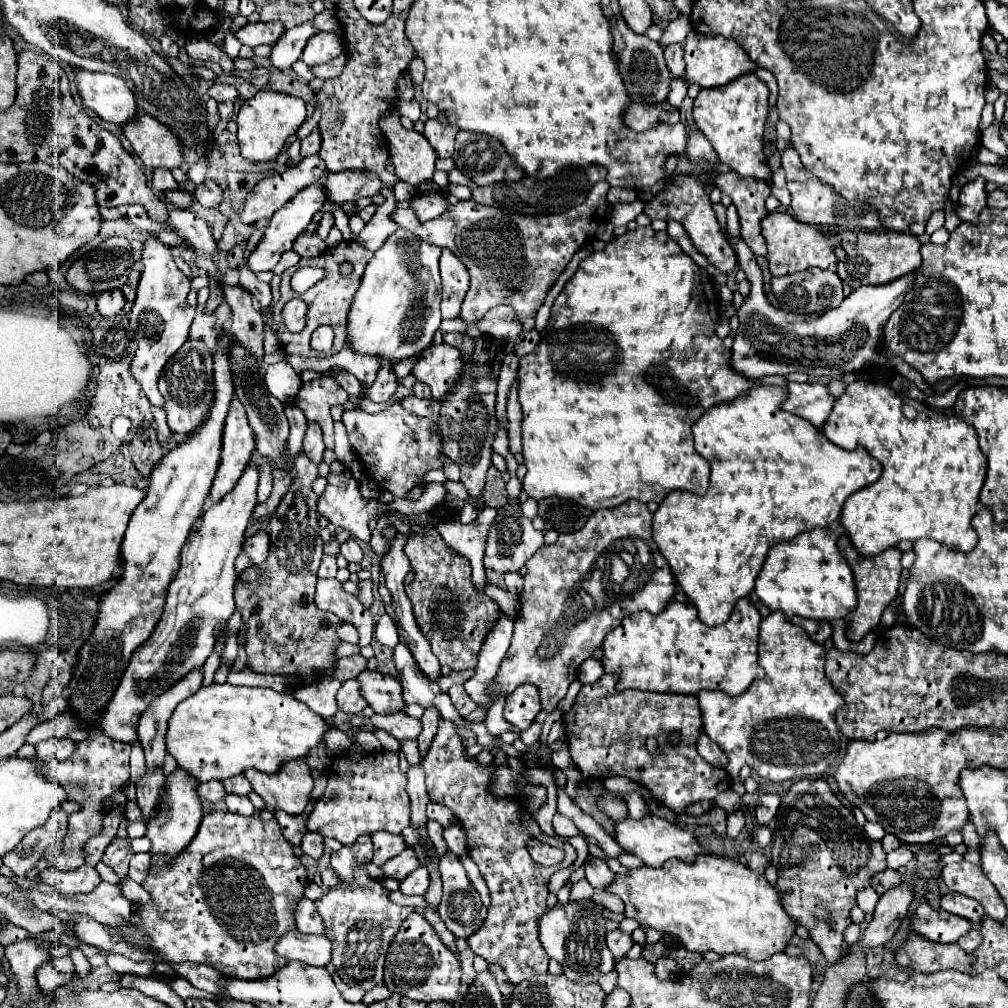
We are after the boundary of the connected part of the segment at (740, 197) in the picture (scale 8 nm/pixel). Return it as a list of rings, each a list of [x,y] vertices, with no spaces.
[[[722,172],[714,178],[716,186],[732,198],[732,204],[738,210],[742,238],[752,248],[754,254],[766,256],[766,244],[760,232],[760,220],[768,216],[764,206],[766,198],[770,196],[770,186],[764,180],[746,180],[736,172]]]

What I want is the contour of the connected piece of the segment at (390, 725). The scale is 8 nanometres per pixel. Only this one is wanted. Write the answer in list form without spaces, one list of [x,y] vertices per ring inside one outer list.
[[[390,714],[390,716],[372,716],[370,722],[378,730],[386,730],[396,740],[416,740],[422,732],[422,722],[418,718],[410,718],[406,714]]]

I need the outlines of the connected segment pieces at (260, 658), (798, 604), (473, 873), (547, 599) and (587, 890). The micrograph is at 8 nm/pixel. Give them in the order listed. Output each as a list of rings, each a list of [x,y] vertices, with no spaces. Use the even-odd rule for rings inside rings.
[[[300,452],[292,472],[294,484],[268,524],[270,556],[264,564],[250,566],[238,576],[234,598],[236,608],[242,612],[242,620],[248,624],[246,656],[250,670],[298,676],[302,680],[312,678],[312,672],[320,670],[320,676],[314,676],[314,682],[322,682],[332,678],[332,668],[336,666],[334,646],[340,620],[330,612],[318,610],[314,604],[316,572],[324,548],[316,514],[318,496],[312,490],[312,482],[318,478],[318,464]]]
[[[814,528],[810,532],[804,532],[802,536],[796,536],[790,542],[776,544],[768,552],[766,564],[762,566],[762,570],[758,574],[756,588],[754,588],[758,598],[770,610],[782,610],[788,620],[792,616],[812,618],[812,620],[836,620],[836,618],[844,618],[848,612],[856,610],[856,606],[858,606],[856,582],[854,582],[854,576],[852,576],[852,570],[850,570],[846,558],[840,554],[840,550],[836,546],[836,540],[838,540],[836,530],[832,530],[832,528]]]
[[[464,854],[464,856],[460,856],[460,862],[462,862],[462,866],[466,868],[466,872],[468,872],[468,878],[470,878],[470,882],[472,882],[472,886],[480,892],[480,896],[482,896],[482,902],[486,902],[488,906],[490,906],[490,898],[488,898],[488,888],[486,888],[486,882],[484,882],[484,878],[482,878],[482,874],[480,874],[480,870],[478,870],[478,866],[470,860],[470,856],[468,854]]]
[[[634,500],[620,504],[620,508],[594,512],[582,530],[574,534],[560,534],[556,544],[542,546],[526,568],[528,574],[524,578],[524,592],[520,594],[520,614],[514,624],[512,644],[502,660],[498,676],[490,684],[490,694],[496,698],[498,690],[506,690],[506,694],[510,694],[520,684],[532,684],[540,690],[542,708],[546,712],[552,712],[558,706],[572,680],[576,680],[578,666],[602,646],[606,634],[614,630],[622,618],[640,610],[662,612],[676,590],[674,574],[652,540],[652,514],[646,504],[638,504]],[[612,556],[618,556],[628,568],[628,576],[618,588],[612,588]],[[584,594],[592,598],[592,604],[584,604]]]
[[[585,877],[573,886],[569,898],[572,902],[582,903],[594,894],[594,888],[588,883]]]

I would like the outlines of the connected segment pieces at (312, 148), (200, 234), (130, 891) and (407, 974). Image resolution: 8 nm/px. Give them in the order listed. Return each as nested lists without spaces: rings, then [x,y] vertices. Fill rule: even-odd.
[[[314,128],[304,140],[302,140],[302,148],[300,148],[300,154],[302,156],[310,156],[310,154],[316,154],[320,150],[320,144],[322,144],[322,136],[320,136],[320,130]]]
[[[170,210],[168,216],[170,216],[168,224],[176,232],[180,232],[180,236],[186,236],[190,240],[190,244],[194,244],[196,250],[202,250],[208,256],[218,254],[216,240],[212,238],[208,222],[200,214],[192,212],[192,210]]]
[[[130,877],[122,881],[123,894],[130,902],[148,903],[151,898],[141,885],[133,881]]]
[[[412,912],[398,930],[392,946],[386,954],[386,966],[384,966],[384,986],[390,992],[396,992],[400,996],[420,1000],[420,1002],[454,1002],[458,998],[460,990],[460,962],[456,956],[442,944],[442,940],[436,936],[434,928],[428,924],[428,920],[416,912]]]

